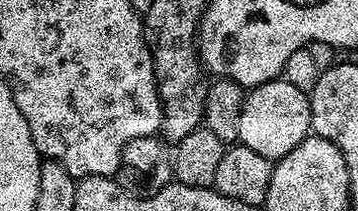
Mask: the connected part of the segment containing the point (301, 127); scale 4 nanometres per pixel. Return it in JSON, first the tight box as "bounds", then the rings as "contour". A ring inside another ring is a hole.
{"bounds":[238,79,312,163],"contour":[[[283,79],[251,86],[238,119],[239,144],[250,147],[250,151],[258,151],[258,155],[273,163],[290,155],[290,151],[294,151],[294,147],[298,147],[298,143],[305,141],[312,133],[312,112],[308,98],[307,92]]]}

